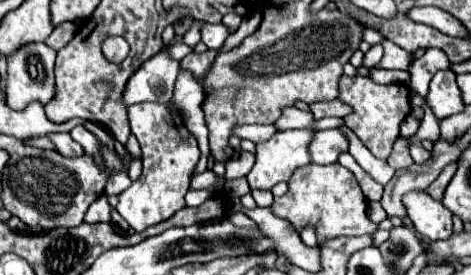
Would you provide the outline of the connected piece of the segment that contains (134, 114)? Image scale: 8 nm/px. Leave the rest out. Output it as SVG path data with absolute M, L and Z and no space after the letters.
M138 103L128 107L128 119L132 135L142 147L142 175L126 191L118 195L116 211L128 221L134 231L146 231L148 227L170 219L178 209L182 209L184 195L190 189L190 179L196 169L201 152L194 135L186 129L182 111L168 103Z

